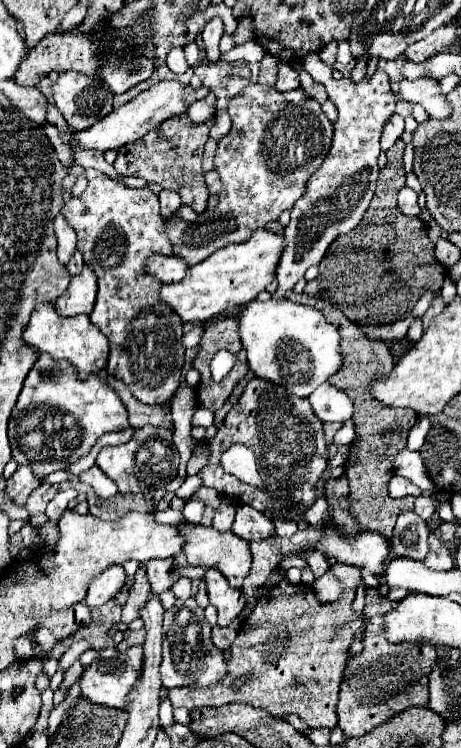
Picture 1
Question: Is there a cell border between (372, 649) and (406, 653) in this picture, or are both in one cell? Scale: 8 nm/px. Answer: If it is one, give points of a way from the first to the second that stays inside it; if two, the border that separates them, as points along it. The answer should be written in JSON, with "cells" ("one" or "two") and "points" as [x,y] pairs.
{"cells":"one","points":[[388,650]]}

